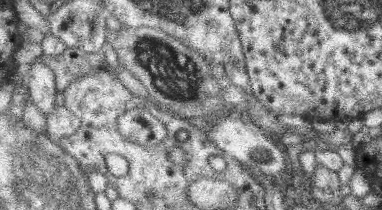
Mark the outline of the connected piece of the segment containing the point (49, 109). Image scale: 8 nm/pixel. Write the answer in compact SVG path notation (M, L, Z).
M41 61L29 63L28 86L30 98L37 109L44 115L52 115L56 111L56 77L54 71Z

